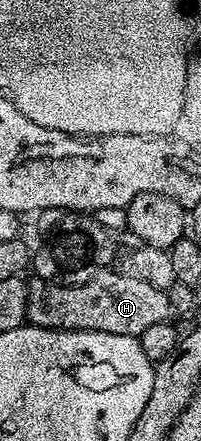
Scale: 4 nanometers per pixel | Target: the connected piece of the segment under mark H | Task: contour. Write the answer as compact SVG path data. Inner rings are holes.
M98 268L84 284L61 286L31 277L26 282L27 310L25 321L45 330L88 330L92 334L119 334L137 338L152 324L169 322L172 313L167 291L136 280L136 276L118 274L109 268Z

